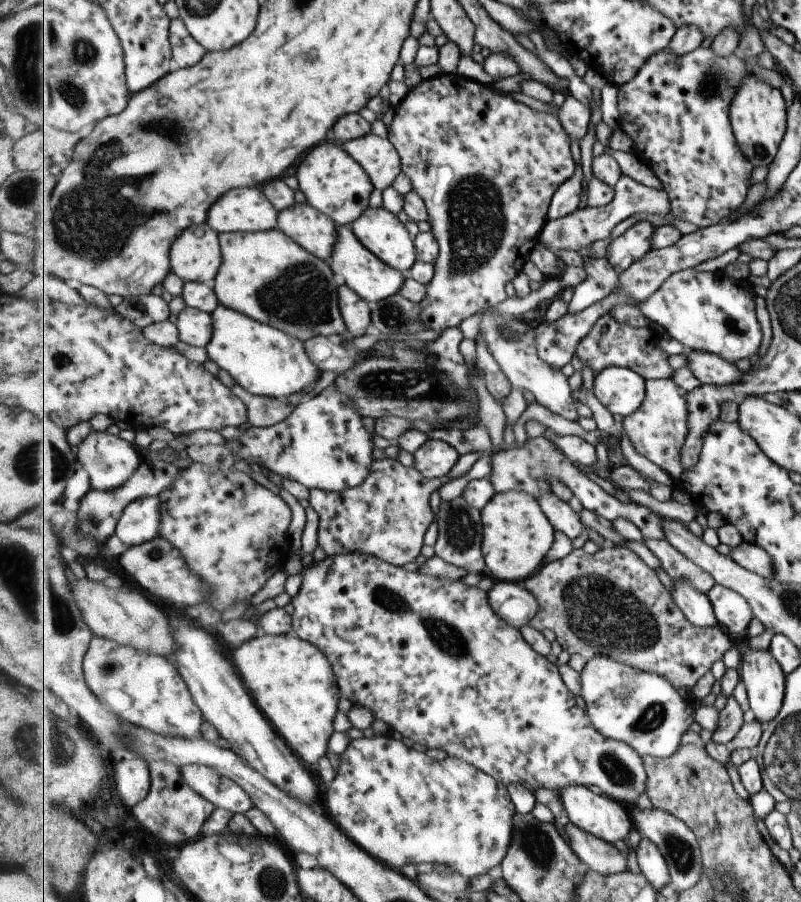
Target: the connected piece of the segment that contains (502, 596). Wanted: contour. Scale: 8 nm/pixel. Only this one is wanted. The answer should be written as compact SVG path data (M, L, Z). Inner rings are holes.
M494 580L488 593L491 608L515 628L529 625L539 613L535 594L529 592L523 583Z

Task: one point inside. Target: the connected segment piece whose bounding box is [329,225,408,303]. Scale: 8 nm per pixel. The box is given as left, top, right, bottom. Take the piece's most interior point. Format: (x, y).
(372, 278)

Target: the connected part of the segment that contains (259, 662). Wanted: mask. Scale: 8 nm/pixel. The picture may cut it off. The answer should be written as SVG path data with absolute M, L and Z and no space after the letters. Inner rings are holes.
M265 633L232 650L229 655L237 672L241 672L241 678L245 680L245 684L253 693L253 698L261 706L261 712L265 712L269 720L272 720L274 728L288 743L289 748L301 760L315 767L319 760L330 751L329 738L336 731L336 714L343 697L337 684L332 660L329 660L329 657L325 656L325 651L317 645L303 640L294 633L283 635Z

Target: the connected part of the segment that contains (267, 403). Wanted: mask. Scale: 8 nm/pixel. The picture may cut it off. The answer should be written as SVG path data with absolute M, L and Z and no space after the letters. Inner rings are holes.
M220 369L218 377L225 386L228 386L235 396L248 405L248 415L251 427L272 427L291 416L295 405L291 405L287 396L281 398L269 398L261 395L254 395L248 389L243 388L226 370Z

